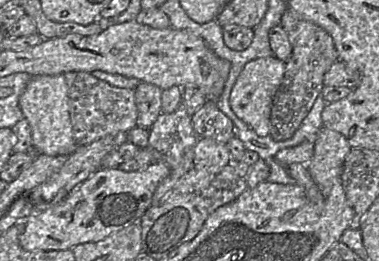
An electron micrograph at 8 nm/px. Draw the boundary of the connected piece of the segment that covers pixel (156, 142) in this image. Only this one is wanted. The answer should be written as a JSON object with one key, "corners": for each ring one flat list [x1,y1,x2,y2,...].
{"corners":[[183,106,173,113,161,113,149,129,149,145,160,156,160,161,170,168,169,175,158,185,152,199,152,205,159,205,162,199,174,188,177,182,194,166,194,148,199,137,191,121,191,116]]}

